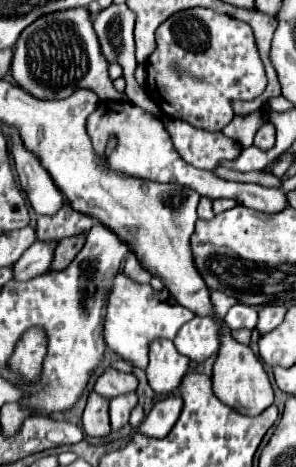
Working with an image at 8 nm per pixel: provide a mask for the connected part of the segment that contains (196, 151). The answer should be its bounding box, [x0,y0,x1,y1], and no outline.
[165,118,241,169]

